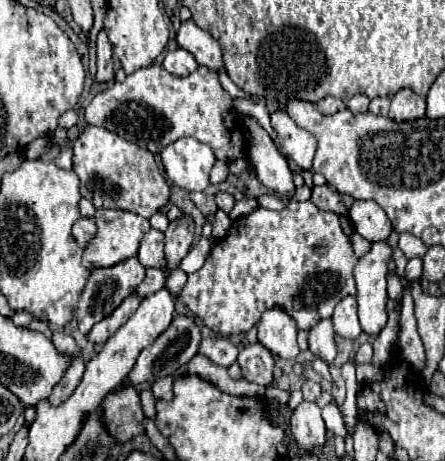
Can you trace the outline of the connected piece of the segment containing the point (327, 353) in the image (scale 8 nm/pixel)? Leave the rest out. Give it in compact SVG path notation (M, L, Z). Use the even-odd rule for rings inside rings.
M321 320L317 326L313 326L309 330L309 350L325 360L327 364L331 364L337 356L337 344L335 344L335 330L333 330L333 322Z

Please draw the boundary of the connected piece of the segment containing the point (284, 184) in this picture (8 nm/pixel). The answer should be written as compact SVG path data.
M245 118L245 130L249 140L249 156L253 156L253 166L261 184L281 198L295 196L293 172L289 170L285 158L275 148L267 132L251 118Z

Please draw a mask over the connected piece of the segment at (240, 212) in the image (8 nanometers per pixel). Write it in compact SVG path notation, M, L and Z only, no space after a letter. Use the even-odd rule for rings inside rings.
M243 198L243 200L235 202L235 206L233 206L233 210L231 210L229 218L231 218L231 220L235 220L235 218L239 218L239 216L245 216L245 214L253 212L257 206L259 206L259 204L257 204L257 200L247 200L247 198Z

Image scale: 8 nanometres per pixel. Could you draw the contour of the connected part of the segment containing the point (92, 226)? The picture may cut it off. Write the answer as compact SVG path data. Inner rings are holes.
M81 218L77 220L77 224L73 224L73 236L81 246L87 246L91 238L95 238L95 234L97 234L97 224L93 218Z

